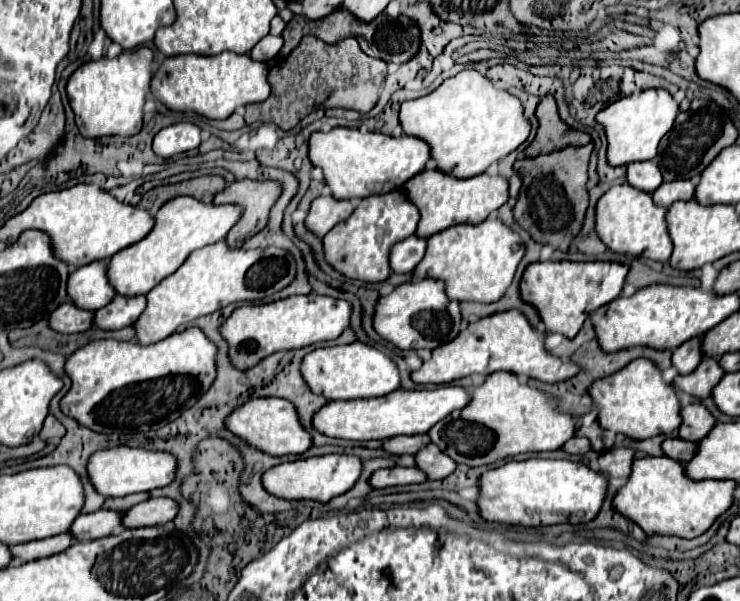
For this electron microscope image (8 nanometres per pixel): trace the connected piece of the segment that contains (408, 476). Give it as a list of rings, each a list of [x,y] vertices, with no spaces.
[[[394,466],[394,468],[384,468],[384,470],[374,472],[370,478],[370,484],[374,488],[386,488],[386,486],[398,486],[398,484],[420,484],[426,480],[428,476],[424,476],[420,468]]]

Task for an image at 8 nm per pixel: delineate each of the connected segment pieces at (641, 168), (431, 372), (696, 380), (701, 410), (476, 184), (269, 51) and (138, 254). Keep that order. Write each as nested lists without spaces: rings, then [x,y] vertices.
[[[652,160],[628,164],[626,174],[628,174],[628,184],[644,192],[654,192],[662,184],[662,172]]]
[[[520,310],[498,312],[478,322],[470,324],[466,330],[456,336],[456,340],[436,348],[432,358],[422,364],[420,370],[412,372],[412,380],[418,384],[448,384],[460,380],[470,374],[492,374],[498,370],[512,372],[526,378],[536,378],[542,382],[560,382],[566,378],[576,376],[580,368],[570,360],[560,360],[558,356],[550,354],[544,346],[546,332],[540,332],[530,324],[530,320]]]
[[[704,358],[702,364],[686,376],[676,376],[674,378],[674,386],[680,392],[688,392],[696,398],[708,398],[712,396],[714,386],[722,380],[724,376],[724,368],[714,360],[714,358]]]
[[[694,402],[690,406],[684,406],[682,410],[684,412],[682,412],[680,438],[684,438],[684,440],[698,442],[716,424],[716,418],[712,416],[712,412],[704,404],[700,404],[700,402]]]
[[[424,170],[416,174],[412,180],[404,184],[404,190],[408,198],[418,206],[420,210],[420,224],[416,230],[416,236],[430,238],[450,226],[456,224],[480,224],[484,218],[488,218],[492,212],[496,212],[502,204],[508,200],[508,180],[500,174],[488,176],[488,174],[478,174],[474,178],[454,178],[448,176],[440,170]]]
[[[268,34],[268,36],[264,36],[264,38],[250,50],[250,56],[252,56],[252,60],[270,62],[270,60],[274,60],[274,58],[278,56],[282,44],[284,44],[282,36],[272,36],[272,34]]]
[[[178,196],[166,202],[156,214],[156,226],[144,240],[120,250],[108,260],[108,278],[114,284],[116,294],[148,294],[166,276],[174,274],[194,250],[224,240],[228,230],[236,224],[236,220],[240,220],[242,212],[244,208],[236,204],[204,204],[192,196]]]

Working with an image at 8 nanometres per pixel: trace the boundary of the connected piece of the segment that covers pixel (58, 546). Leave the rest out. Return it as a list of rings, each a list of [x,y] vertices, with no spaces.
[[[66,532],[66,534],[50,536],[50,538],[44,538],[44,540],[16,544],[10,550],[12,550],[12,556],[16,556],[20,562],[30,562],[30,560],[38,560],[38,558],[48,558],[48,556],[60,554],[60,552],[68,550],[74,542],[76,542],[76,538],[70,532]]]

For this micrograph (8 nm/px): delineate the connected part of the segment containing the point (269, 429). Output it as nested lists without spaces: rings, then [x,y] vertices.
[[[254,398],[254,400],[246,402],[244,406],[236,408],[228,416],[226,426],[236,436],[246,440],[250,446],[254,446],[266,454],[272,454],[272,456],[304,454],[306,450],[312,448],[312,436],[302,426],[296,406],[284,398]]]

